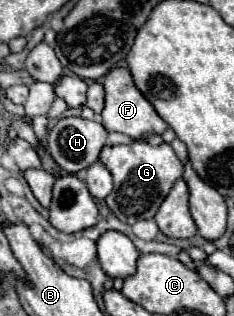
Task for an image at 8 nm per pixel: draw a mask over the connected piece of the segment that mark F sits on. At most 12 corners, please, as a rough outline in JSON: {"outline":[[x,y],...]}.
{"outline":[[128,67],[104,77],[102,125],[132,139],[168,123],[136,89]]}

